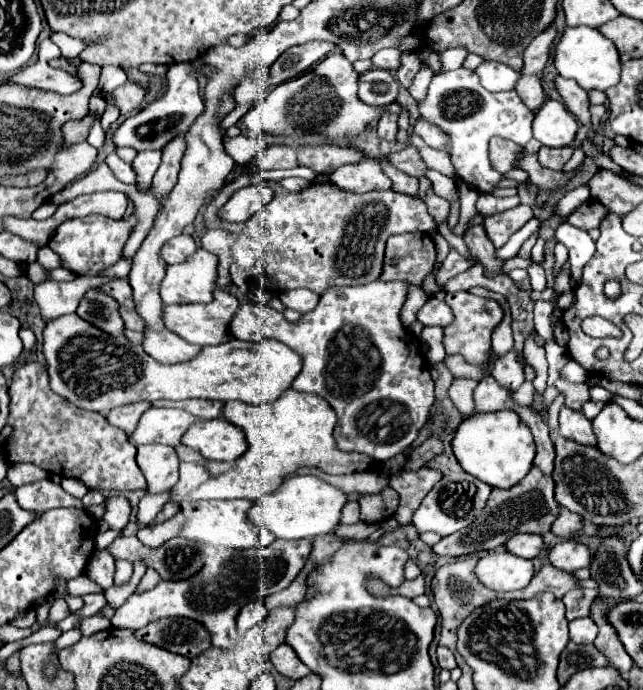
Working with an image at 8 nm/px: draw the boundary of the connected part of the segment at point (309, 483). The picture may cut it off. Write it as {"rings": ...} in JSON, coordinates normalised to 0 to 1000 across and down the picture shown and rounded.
{"rings":[[[454,690],[429,713],[398,725],[386,748],[395,759],[420,768],[432,780],[488,780],[519,771],[519,765],[529,759],[532,736],[538,728],[541,719],[529,707],[504,699],[498,690]]]}

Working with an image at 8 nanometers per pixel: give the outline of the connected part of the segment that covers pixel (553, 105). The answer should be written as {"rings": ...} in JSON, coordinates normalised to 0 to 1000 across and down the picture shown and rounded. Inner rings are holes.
{"rings":[[[852,145],[830,171],[830,200],[846,212],[890,212],[899,191],[899,174],[868,145]]]}

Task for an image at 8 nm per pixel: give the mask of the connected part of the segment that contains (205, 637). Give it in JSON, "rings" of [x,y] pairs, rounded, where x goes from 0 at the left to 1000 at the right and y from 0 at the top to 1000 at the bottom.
{"rings":[[[280,893],[236,901],[227,910],[218,910],[212,922],[292,954],[320,945],[327,936],[327,916],[308,899],[280,896]]]}

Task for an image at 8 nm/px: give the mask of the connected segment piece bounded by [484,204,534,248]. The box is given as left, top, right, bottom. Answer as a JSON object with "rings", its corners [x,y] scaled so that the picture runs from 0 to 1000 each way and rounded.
{"rings":[[[806,296],[802,301],[796,304],[784,304],[778,310],[768,310],[768,313],[759,313],[753,319],[753,330],[759,336],[759,345],[771,354],[771,359],[781,359],[790,345],[809,333],[824,316],[827,316],[827,301],[824,299],[815,299],[815,296]]]}

